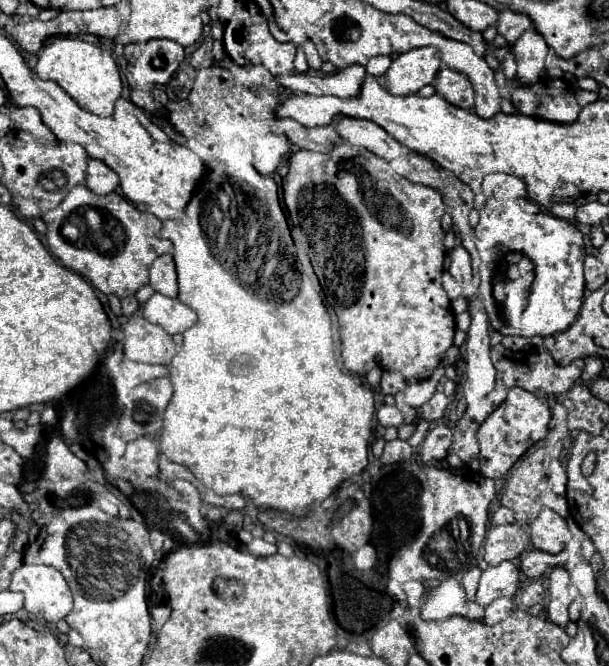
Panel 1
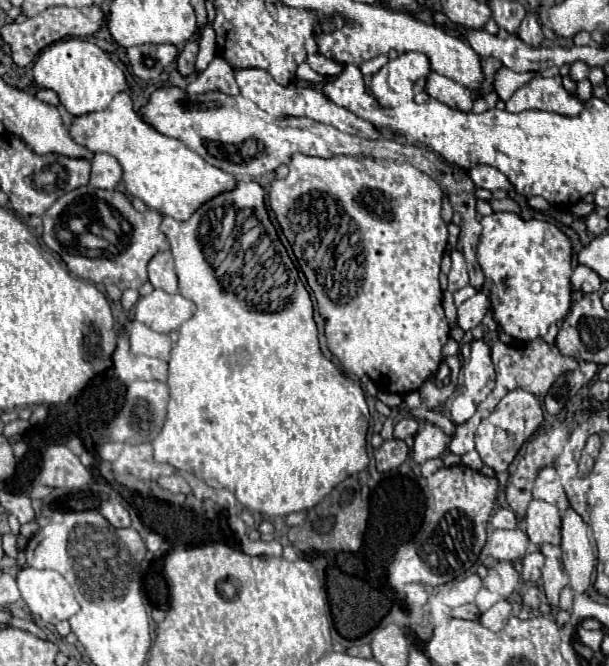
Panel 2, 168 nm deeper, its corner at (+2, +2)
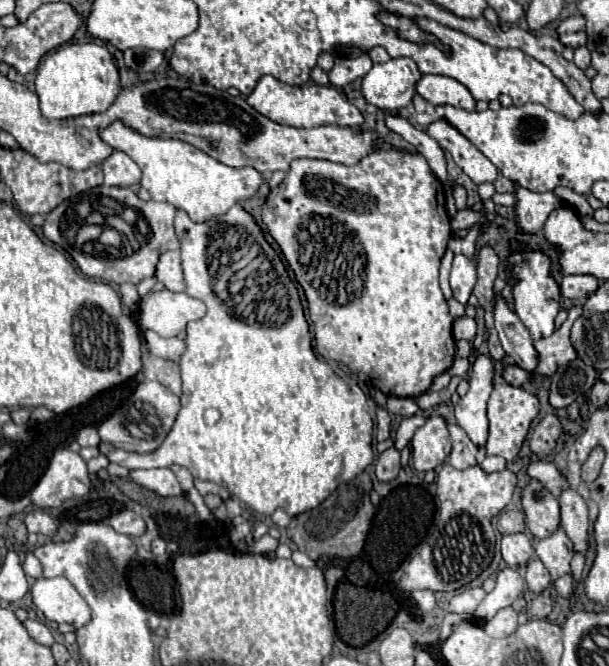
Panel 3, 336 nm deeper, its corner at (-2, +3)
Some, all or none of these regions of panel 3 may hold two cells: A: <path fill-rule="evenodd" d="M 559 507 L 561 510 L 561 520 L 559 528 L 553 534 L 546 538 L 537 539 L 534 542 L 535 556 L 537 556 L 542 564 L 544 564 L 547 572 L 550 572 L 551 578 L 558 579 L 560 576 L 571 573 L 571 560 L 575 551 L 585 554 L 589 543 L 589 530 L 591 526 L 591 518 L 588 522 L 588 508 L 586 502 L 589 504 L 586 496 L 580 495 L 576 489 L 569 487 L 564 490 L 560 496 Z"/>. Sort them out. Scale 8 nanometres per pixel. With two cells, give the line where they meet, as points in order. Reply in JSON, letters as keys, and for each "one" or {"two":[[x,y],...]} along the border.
{"A":{"two":[[559,527],[568,536],[574,551]]}}

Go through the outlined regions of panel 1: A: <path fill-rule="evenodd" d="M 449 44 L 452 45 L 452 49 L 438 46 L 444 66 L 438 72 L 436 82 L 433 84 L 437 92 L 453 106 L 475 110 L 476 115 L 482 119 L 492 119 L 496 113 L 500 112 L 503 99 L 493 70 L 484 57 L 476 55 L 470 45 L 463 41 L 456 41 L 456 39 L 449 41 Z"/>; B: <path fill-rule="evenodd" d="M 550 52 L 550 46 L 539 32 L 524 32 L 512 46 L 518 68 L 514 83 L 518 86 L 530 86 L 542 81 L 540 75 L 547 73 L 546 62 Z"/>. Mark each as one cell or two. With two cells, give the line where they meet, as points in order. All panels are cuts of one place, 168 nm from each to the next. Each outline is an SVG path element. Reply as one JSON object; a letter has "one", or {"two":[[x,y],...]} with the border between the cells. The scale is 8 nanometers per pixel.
{"A":{"two":[[444,65],[462,72],[471,83],[475,91],[473,109]]},"B":"one"}

